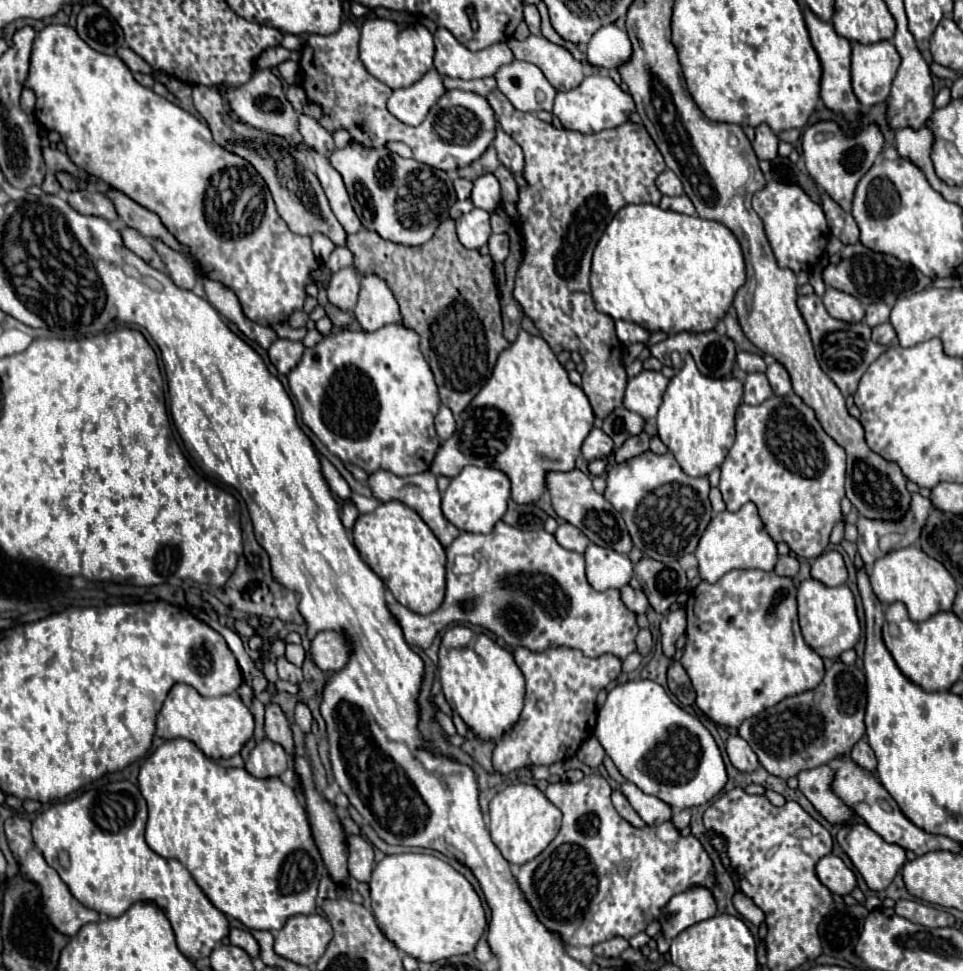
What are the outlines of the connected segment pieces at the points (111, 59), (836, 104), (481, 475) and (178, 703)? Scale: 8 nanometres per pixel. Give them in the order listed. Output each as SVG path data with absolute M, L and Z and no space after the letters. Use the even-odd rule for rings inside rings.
M46 25L36 35L26 87L34 89L36 93L38 123L46 129L54 129L60 135L62 143L68 149L68 157L78 167L84 167L88 173L122 191L138 205L156 213L164 227L174 233L178 243L186 249L190 247L188 253L192 253L198 273L208 279L220 281L224 287L234 291L244 315L250 321L258 325L276 325L288 321L288 317L296 309L302 309L306 299L304 287L306 283L310 283L310 271L316 265L310 237L296 235L288 229L286 223L282 223L282 219L276 215L272 195L258 171L250 167L250 163L246 163L246 167L238 167L244 165L244 159L216 145L206 123L156 95L152 89L142 87L120 57L102 55L90 49L70 25ZM220 181L230 181L222 193Z
M802 5L804 9L804 17L806 17L806 27L810 31L810 39L814 43L814 49L818 51L818 57L822 61L822 101L824 105L842 115L848 123L850 129L856 129L858 127L858 121L860 121L860 101L858 97L854 97L854 91L852 91L852 81L850 81L850 53L852 53L852 47L850 47L850 41L846 41L844 37L840 37L832 23L826 23L818 17L814 17L814 13L810 13L810 9L806 9L806 5Z
M468 465L462 469L460 475L456 475L448 489L442 495L442 513L444 517L456 525L460 531L470 533L490 533L494 525L504 517L508 509L510 499L510 479L494 467L474 467Z
M178 683L170 689L156 721L156 735L162 739L186 737L198 745L198 749L218 761L230 759L254 733L254 717L248 707L240 701L238 695L222 695L222 697L202 697L194 687Z

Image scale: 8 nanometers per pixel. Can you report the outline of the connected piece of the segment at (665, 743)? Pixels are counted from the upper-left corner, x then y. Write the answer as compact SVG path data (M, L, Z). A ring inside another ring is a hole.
M638 679L616 685L598 711L594 735L628 781L674 809L708 803L728 781L720 749L710 731L698 717L680 709L654 681Z

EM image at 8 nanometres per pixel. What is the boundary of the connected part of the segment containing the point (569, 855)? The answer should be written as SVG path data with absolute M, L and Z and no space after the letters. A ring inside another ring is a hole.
M586 775L578 783L550 783L546 797L564 815L560 833L536 859L518 867L516 873L518 887L538 921L566 945L594 947L612 937L630 939L642 933L658 917L662 905L666 905L670 897L690 891L692 887L714 891L718 883L714 863L698 837L684 837L672 821L636 829L616 813L610 795L612 787L602 775Z

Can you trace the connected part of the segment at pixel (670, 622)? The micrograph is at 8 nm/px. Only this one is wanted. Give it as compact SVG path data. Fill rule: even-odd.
M684 609L670 611L662 623L660 623L660 633L662 633L662 649L668 657L676 653L676 639L686 631L686 613Z

